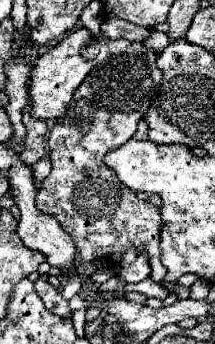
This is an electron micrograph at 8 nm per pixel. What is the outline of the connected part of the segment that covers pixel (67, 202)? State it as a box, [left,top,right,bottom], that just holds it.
[36,38,166,296]

